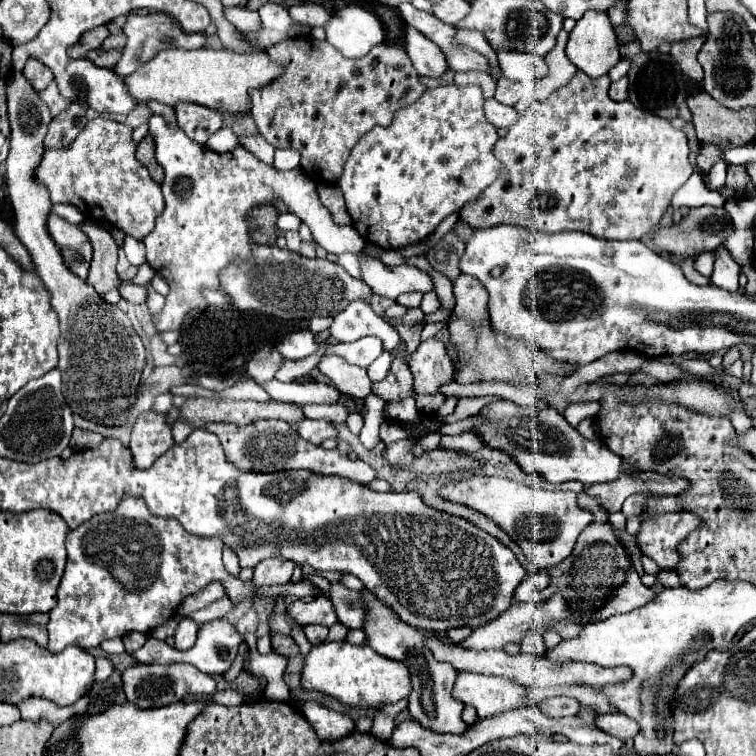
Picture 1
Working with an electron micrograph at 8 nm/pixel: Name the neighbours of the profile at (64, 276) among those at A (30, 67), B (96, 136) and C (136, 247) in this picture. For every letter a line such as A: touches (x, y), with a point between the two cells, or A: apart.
A: touches (29, 82)
B: touches (40, 179)
C: apart

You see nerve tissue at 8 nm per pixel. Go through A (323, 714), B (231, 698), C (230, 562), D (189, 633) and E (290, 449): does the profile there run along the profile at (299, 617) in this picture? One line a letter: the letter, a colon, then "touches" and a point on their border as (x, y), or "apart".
A: apart
B: apart
C: apart
D: apart
E: apart

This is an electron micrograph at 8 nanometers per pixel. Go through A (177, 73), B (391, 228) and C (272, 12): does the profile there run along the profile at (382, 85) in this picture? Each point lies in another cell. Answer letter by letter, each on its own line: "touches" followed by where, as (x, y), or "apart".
A: touches (267, 82)
B: touches (372, 128)
C: touches (282, 40)

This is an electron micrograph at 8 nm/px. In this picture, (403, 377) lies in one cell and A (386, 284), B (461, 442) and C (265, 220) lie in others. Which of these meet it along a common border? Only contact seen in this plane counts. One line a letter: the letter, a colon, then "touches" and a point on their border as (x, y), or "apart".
A: apart
B: apart
C: apart

